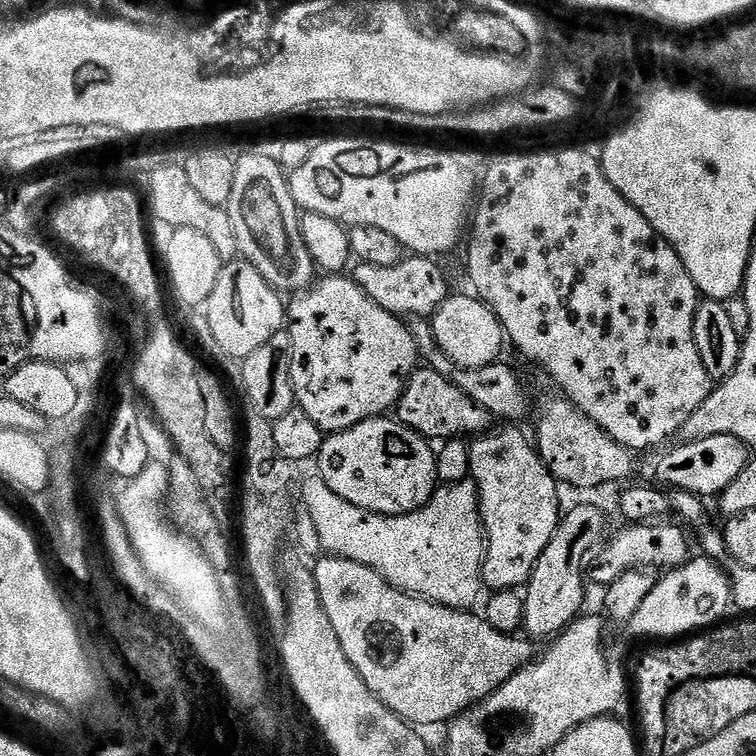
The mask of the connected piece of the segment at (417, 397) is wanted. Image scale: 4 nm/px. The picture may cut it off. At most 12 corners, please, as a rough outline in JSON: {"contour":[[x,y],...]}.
{"contour":[[417,367],[394,409],[429,442],[475,438],[493,416],[451,378]]}

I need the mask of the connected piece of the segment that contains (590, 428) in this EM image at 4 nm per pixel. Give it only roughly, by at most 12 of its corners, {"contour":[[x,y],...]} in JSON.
{"contour":[[560,394],[534,447],[572,488],[631,481],[637,457]]}

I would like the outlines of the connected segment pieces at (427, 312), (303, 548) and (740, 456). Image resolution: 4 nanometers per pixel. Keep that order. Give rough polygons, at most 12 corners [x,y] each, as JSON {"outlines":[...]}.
{"outlines":[[[431,256],[357,263],[350,276],[382,310],[428,318],[450,295]],[[319,475],[295,511],[298,558],[370,566],[423,600],[477,607],[475,480],[383,516]],[[733,436],[677,443],[661,485],[705,498],[742,474],[750,449]]]}

